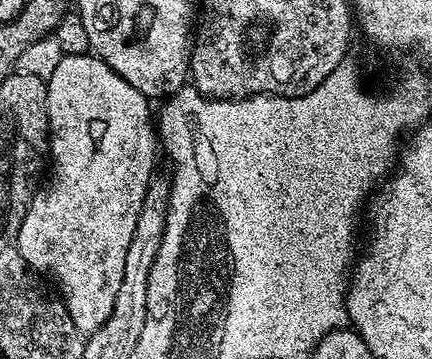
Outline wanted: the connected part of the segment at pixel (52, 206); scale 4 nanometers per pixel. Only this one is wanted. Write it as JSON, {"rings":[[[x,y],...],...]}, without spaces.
{"rings":[[[62,55],[61,61],[53,68],[53,73],[47,76],[47,110],[49,111],[49,126],[51,135],[49,138],[49,156],[51,157],[51,171],[48,173],[49,185],[42,187],[33,193],[33,200],[29,204],[27,214],[19,226],[19,254],[25,263],[38,274],[50,272],[57,283],[56,291],[60,299],[65,302],[65,309],[71,314],[71,322],[75,322],[81,335],[88,338],[101,329],[103,324],[111,318],[111,312],[115,310],[115,296],[119,294],[119,286],[123,283],[123,262],[127,262],[127,248],[131,246],[131,240],[135,234],[135,224],[139,222],[139,214],[143,207],[143,198],[147,194],[147,186],[155,175],[153,163],[159,156],[159,136],[155,131],[155,120],[149,117],[150,101],[135,86],[131,86],[115,70],[111,70],[106,64],[97,59],[96,55],[84,56]]]}

